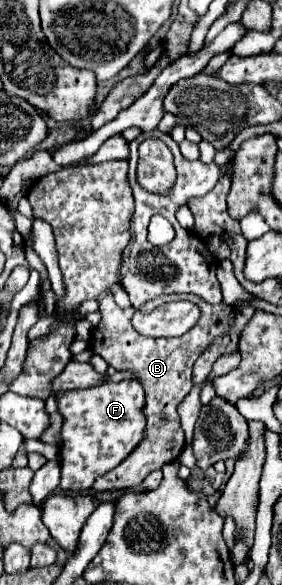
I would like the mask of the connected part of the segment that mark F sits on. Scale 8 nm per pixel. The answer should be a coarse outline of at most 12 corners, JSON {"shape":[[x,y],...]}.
{"shape":[[137,380],[59,392],[61,488],[83,492],[145,428]]}

